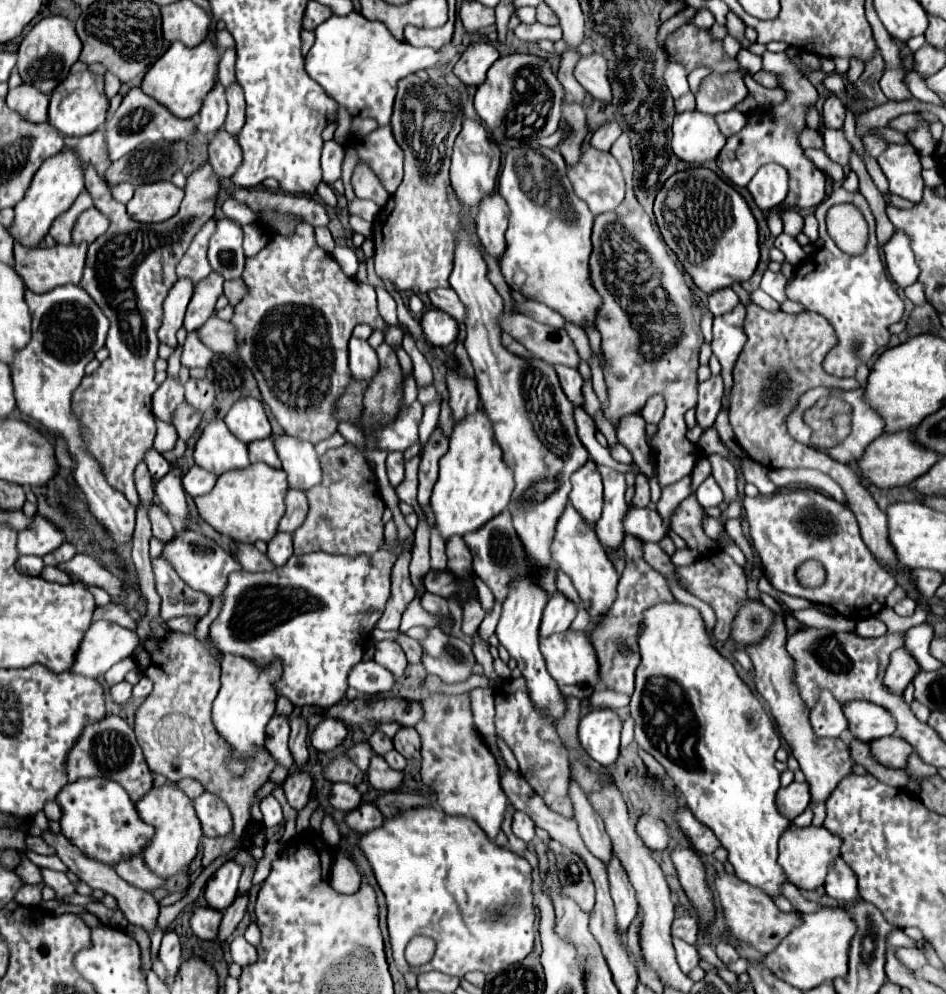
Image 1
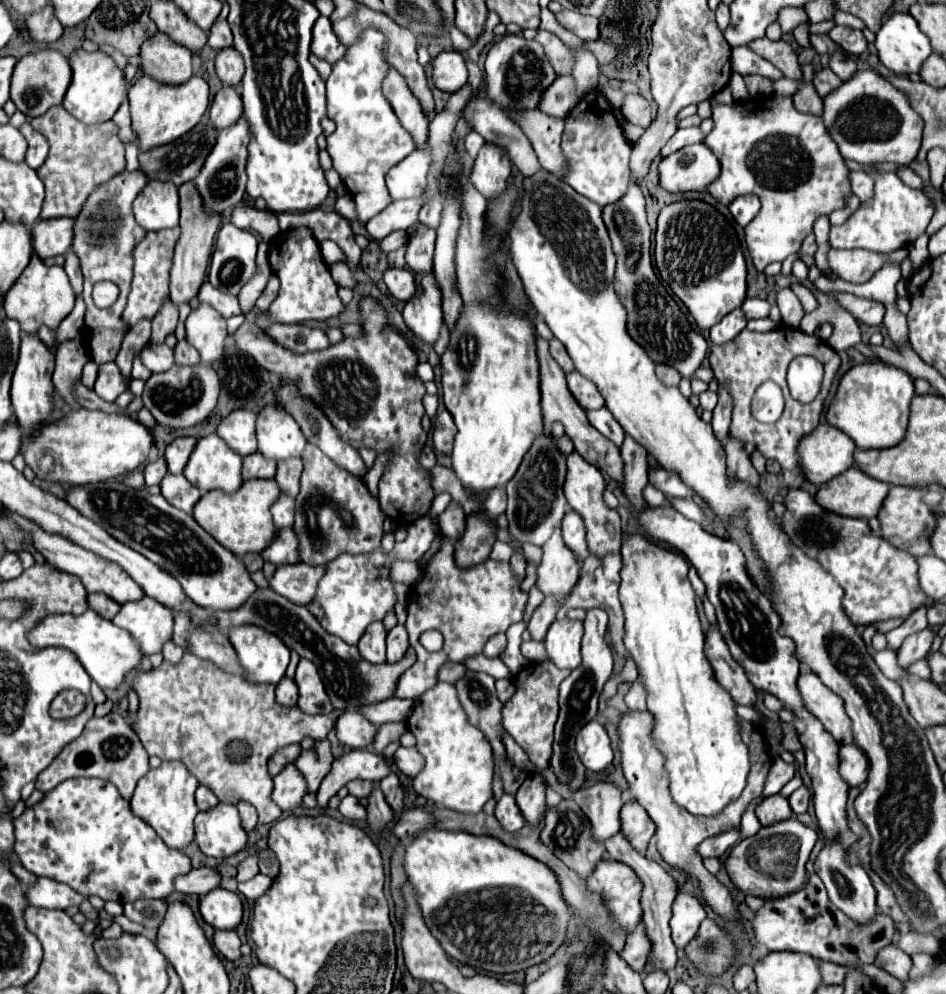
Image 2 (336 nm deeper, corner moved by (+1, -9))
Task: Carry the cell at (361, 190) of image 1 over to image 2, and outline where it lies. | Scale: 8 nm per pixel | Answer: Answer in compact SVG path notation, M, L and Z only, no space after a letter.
M366 31L358 43L348 47L346 57L332 67L332 73L326 79L328 117L336 123L336 131L328 137L328 153L334 161L334 169L356 201L360 223L366 223L392 203L384 177L398 161L416 149L414 139L400 125L380 89L386 71L390 69L382 57L384 45L386 37L380 31Z

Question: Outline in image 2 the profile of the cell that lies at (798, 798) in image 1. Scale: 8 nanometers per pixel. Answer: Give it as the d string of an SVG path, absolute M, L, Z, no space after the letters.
M770 795L766 797L758 807L756 807L756 817L758 821L766 827L784 819L792 817L792 809L788 805L788 799L782 795Z

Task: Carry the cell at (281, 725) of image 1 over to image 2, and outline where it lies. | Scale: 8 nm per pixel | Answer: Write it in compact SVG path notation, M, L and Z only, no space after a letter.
M282 677L282 681L276 687L276 699L284 705L296 705L298 703L298 685L290 677Z

